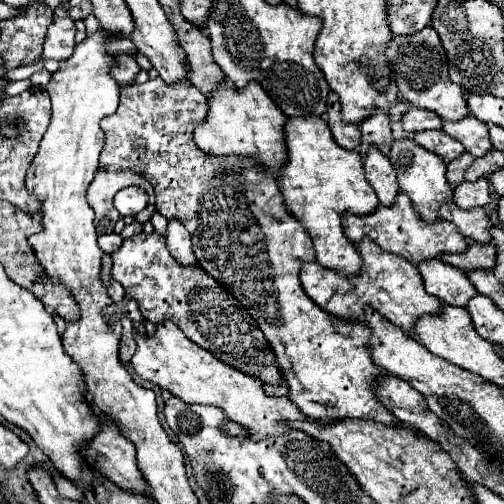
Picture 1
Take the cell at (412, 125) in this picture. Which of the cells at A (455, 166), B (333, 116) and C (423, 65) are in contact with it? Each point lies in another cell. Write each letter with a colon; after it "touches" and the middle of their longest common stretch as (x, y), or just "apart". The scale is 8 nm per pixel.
A: apart
B: apart
C: touches (427, 109)

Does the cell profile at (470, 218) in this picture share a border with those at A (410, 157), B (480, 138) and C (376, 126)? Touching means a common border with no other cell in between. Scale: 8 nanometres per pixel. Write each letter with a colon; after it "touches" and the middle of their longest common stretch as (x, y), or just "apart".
A: touches (440, 206)
B: apart
C: apart

